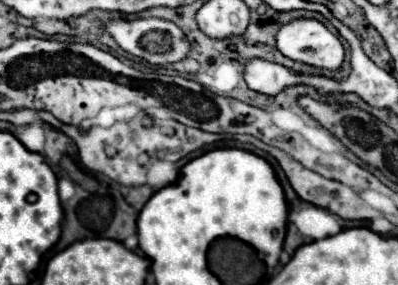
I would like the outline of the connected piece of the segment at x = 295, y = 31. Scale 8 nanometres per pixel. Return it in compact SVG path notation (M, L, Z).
M297 19L279 29L277 49L295 61L311 67L337 71L343 65L341 41L315 19Z

